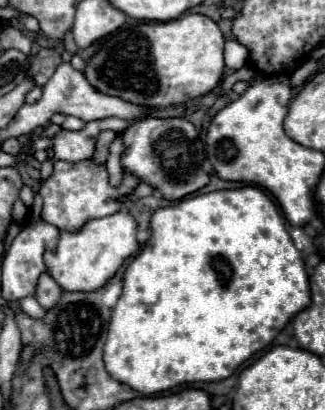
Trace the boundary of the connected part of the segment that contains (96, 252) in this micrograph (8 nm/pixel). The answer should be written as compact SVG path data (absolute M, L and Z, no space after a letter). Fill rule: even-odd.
M121 211L109 217L91 219L79 231L61 231L59 243L55 249L47 249L43 259L47 273L57 281L63 291L97 291L103 287L115 271L123 265L127 257L137 251L137 223L135 219Z

